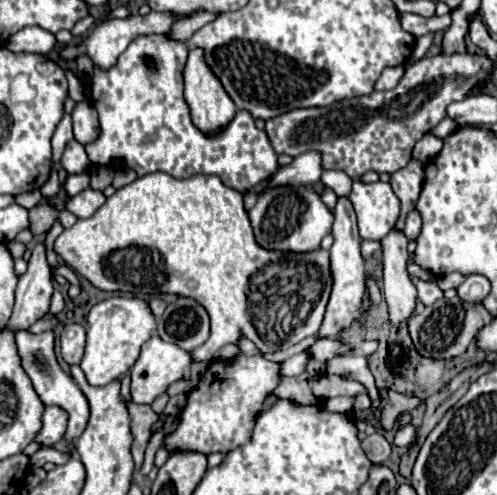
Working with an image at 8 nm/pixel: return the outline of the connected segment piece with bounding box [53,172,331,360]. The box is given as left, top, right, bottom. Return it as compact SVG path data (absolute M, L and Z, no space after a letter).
M153 172L137 178L133 184L127 184L107 198L107 202L91 218L77 220L71 228L63 230L63 234L53 244L53 250L69 268L79 272L99 290L119 290L135 296L175 294L199 300L211 318L211 336L203 346L191 352L195 360L213 360L213 354L219 348L225 344L237 344L241 338L251 340L259 350L263 348L263 352L285 352L289 346L319 332L331 294L331 268L327 250L319 248L309 252L309 258L303 258L303 254L275 252L259 246L255 234L251 232L249 214L243 206L243 194L227 188L219 176L207 174L195 174L187 180L177 180L165 172Z

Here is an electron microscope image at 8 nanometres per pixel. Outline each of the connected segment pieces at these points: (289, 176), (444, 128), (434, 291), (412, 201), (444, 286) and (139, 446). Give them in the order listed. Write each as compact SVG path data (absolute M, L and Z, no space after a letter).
M303 152L289 166L279 168L279 172L275 172L275 176L271 178L269 186L283 186L283 184L313 186L319 182L321 172L323 162L319 152Z
M447 117L443 119L433 130L432 134L438 138L445 138L458 128L457 122L455 120Z
M417 282L417 298L425 304L425 306L431 306L433 302L437 302L439 298L443 298L443 292L437 288L435 282Z
M411 160L405 168L391 174L391 186L401 202L403 216L415 210L419 192L423 190L423 176L425 176L425 166L419 160Z
M451 272L451 274L445 274L445 282L437 282L441 290L449 290L449 288L457 288L461 282L463 282L463 274L459 272Z
M127 404L129 412L131 412L131 428L133 428L133 458L135 458L135 466L139 470L141 462L143 462L143 454L149 446L151 436L155 434L153 426L159 420L159 414L155 414L151 410L151 406L137 406L137 404Z

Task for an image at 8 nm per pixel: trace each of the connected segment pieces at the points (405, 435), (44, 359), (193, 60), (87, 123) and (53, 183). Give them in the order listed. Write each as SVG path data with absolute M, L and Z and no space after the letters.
M405 426L405 428L401 428L401 430L395 434L393 444L395 444L395 446L409 446L409 444L415 440L415 434L417 434L417 428L415 428L415 426Z
M17 330L15 332L15 344L17 344L17 354L21 358L21 368L31 378L31 384L33 384L37 396L41 398L41 402L45 406L59 406L59 408L63 408L69 414L65 438L67 440L77 440L83 434L85 426L87 426L89 404L87 404L87 398L83 396L83 392L79 390L79 386L73 382L73 378L57 362L57 356L55 356L55 334L53 332L33 334L29 330Z
M191 48L187 66L185 66L185 100L191 108L191 118L199 130L205 134L213 134L219 128L223 128L237 112L235 104L229 100L223 84L219 84L219 78L207 68L207 62L203 60L203 48Z
M77 102L73 108L73 132L75 140L81 144L89 144L97 138L99 134L99 122L97 122L97 112L89 102Z
M53 170L51 176L49 176L49 180L43 184L41 194L45 194L45 196L57 196L59 192L61 192L61 184L55 180L55 170Z

